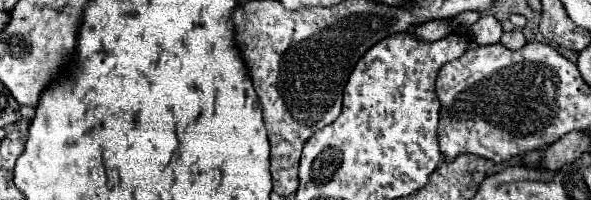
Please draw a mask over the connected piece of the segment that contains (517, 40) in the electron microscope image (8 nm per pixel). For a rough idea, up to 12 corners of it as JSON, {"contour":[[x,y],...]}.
{"contour":[[521,30],[505,32],[501,44],[519,50],[525,44]]}

